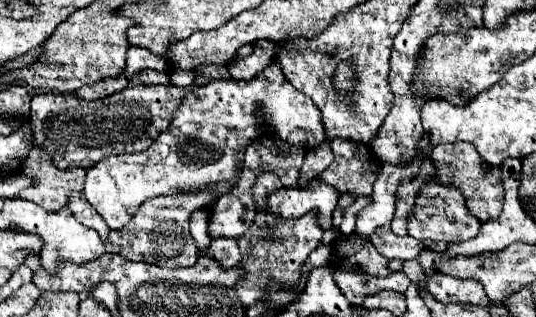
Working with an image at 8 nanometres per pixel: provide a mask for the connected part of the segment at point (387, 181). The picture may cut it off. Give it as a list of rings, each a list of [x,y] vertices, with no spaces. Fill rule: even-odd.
[[[415,158],[407,166],[393,166],[393,164],[383,164],[381,172],[373,184],[373,194],[371,202],[357,214],[355,222],[355,232],[361,238],[369,238],[375,228],[391,224],[393,214],[395,214],[395,190],[401,180],[413,178],[421,164],[421,158]]]

